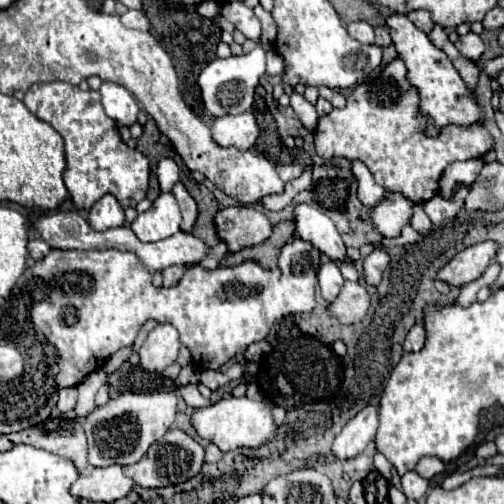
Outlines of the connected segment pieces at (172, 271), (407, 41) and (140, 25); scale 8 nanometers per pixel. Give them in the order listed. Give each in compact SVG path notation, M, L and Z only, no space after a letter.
M170 266L162 272L162 278L164 278L164 286L176 286L180 282L184 274L184 268L182 266Z
M392 14L392 16L388 16L386 18L386 26L390 30L392 44L398 50L398 56L404 60L404 64L408 68L408 80L420 92L420 110L434 118L434 126L428 128L430 136L436 136L440 132L440 128L444 128L448 124L468 126L468 124L480 122L484 118L476 94L468 92L468 88L462 82L460 74L452 66L450 58L442 50L438 50L428 40L428 36L422 30L418 30L404 14Z
M128 10L126 14L120 16L120 22L126 28L134 28L134 30L142 30L142 32L146 32L150 28L150 22L142 10Z

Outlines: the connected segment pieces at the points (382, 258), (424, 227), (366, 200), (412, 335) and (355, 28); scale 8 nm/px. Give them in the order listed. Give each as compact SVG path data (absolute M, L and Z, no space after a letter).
M376 248L372 254L368 254L364 258L364 270L362 270L366 284L378 286L380 284L380 278L382 278L382 272L384 272L384 268L388 264L390 264L390 256L384 250L378 250Z
M414 204L414 206L412 206L412 218L410 218L410 226L412 226L416 232L420 232L420 234L430 232L432 222L430 222L430 218L424 214L422 204Z
M356 160L352 164L352 172L354 176L358 178L358 198L364 206L376 206L378 202L386 200L388 196L388 190L384 186L378 186L370 174L370 170L360 162Z
M414 324L410 328L410 332L406 334L406 340L404 340L402 348L404 348L404 352L420 352L422 346L424 346L424 340L426 340L424 326L422 324Z
M350 22L348 34L362 44L374 44L374 28L368 22Z

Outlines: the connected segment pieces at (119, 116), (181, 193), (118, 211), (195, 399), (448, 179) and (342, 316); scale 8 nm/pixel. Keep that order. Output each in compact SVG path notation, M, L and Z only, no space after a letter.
M104 82L100 88L100 94L102 94L102 106L106 114L112 120L116 120L116 124L132 126L138 120L140 106L124 86L114 82Z
M178 182L178 186L174 186L174 196L176 200L180 202L180 210L182 210L182 230L184 232L190 232L194 222L196 222L196 216L198 216L198 208L196 208L196 202L194 198L188 194L188 190L184 188L182 182Z
M104 194L90 210L88 222L96 230L108 230L124 224L124 210L112 194Z
M196 384L182 386L182 388L178 390L178 394L186 400L188 406L208 406L208 404L212 404L210 400L206 400L206 398L198 392L198 386L196 386Z
M474 158L474 160L466 160L466 162L452 162L450 166L446 166L446 170L440 178L438 194L442 194L442 198L452 198L454 190L460 184L470 186L476 180L482 164L484 164L482 158Z
M344 282L338 298L328 304L328 314L342 324L358 324L368 310L370 298L358 282Z

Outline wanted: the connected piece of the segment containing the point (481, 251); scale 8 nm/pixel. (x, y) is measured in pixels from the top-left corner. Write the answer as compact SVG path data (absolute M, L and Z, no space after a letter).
M486 240L474 246L464 248L462 252L458 252L440 272L438 272L438 280L448 282L450 286L464 286L474 282L476 278L480 278L486 270L486 266L490 262L494 262L496 252L498 252L498 242L494 240Z

